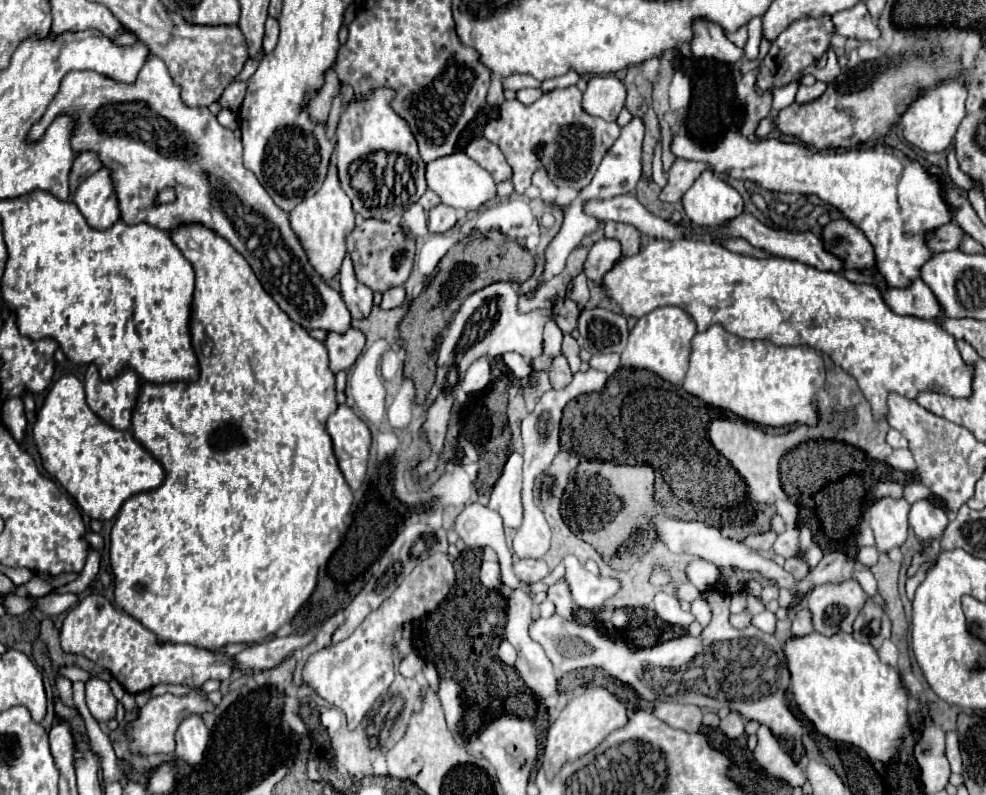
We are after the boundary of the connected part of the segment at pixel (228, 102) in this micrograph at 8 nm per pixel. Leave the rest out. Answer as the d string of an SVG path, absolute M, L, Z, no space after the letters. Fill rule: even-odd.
M234 82L234 84L230 84L230 86L224 90L224 94L222 94L222 98L218 100L218 104L220 104L222 108L238 114L240 106L242 106L242 100L244 100L244 92L246 92L246 82Z

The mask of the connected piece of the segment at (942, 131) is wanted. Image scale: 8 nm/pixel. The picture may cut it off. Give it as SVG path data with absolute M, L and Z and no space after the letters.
M958 82L940 84L922 92L918 100L914 100L914 104L910 104L910 108L900 118L900 124L904 126L904 138L924 152L944 152L946 148L950 148L958 126L966 118L966 96L966 86Z

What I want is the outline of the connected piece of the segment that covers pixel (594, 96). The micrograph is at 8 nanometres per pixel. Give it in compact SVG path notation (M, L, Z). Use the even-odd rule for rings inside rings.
M614 74L594 76L584 92L584 110L604 120L616 120L626 102L626 84Z

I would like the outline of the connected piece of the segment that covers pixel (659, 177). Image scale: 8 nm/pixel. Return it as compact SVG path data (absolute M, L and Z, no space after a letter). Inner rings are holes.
M659 140L655 148L653 162L652 162L652 178L653 181L660 187L663 188L667 184L667 177L662 167L662 144Z

